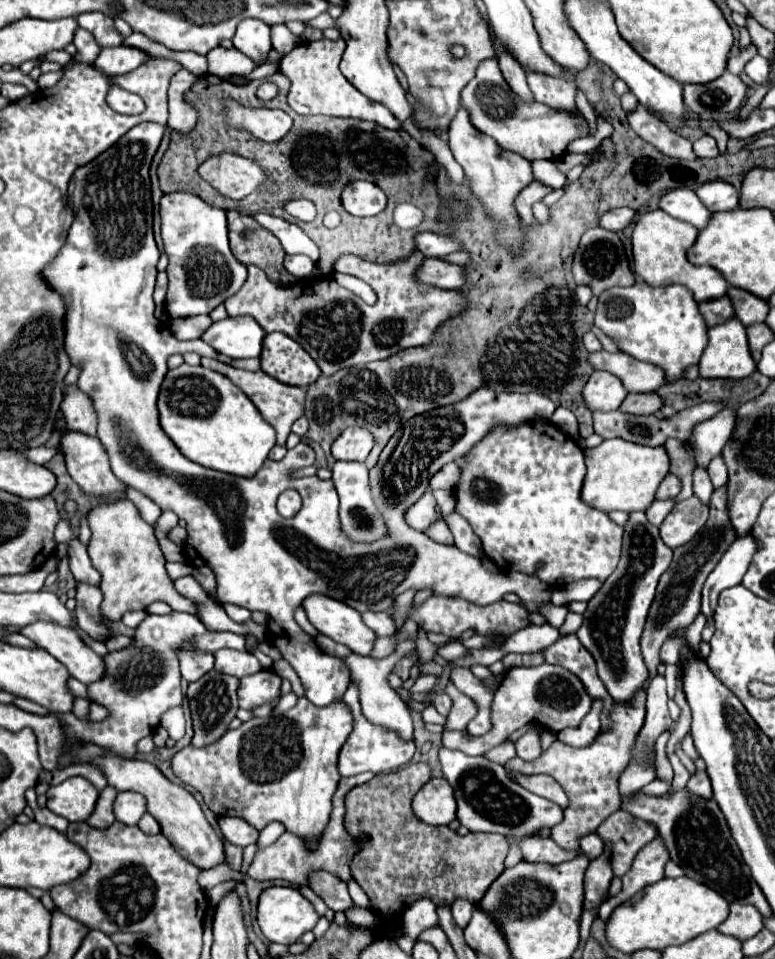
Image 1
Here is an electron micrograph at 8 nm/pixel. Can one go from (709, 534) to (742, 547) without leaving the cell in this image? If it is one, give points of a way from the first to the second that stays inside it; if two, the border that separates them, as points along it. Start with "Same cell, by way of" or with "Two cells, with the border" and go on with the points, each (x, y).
Two cells, with the border (700, 613), (703, 586), (709, 574), (715, 569), (719, 560), (727, 551), (727, 548), (738, 537)

